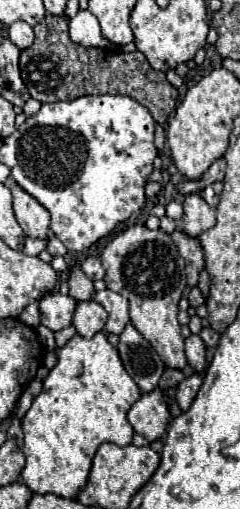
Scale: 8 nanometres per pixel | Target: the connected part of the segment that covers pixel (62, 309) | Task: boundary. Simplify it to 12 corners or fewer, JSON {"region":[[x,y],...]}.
{"region":[[60,291],[40,300],[40,323],[60,331],[72,323],[76,301]]}

